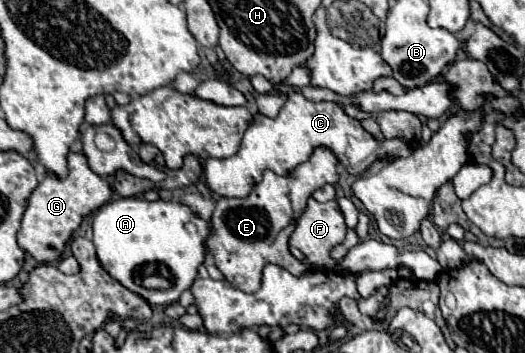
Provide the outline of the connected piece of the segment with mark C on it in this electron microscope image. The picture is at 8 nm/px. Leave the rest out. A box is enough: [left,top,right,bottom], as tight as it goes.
[205,93,411,199]

